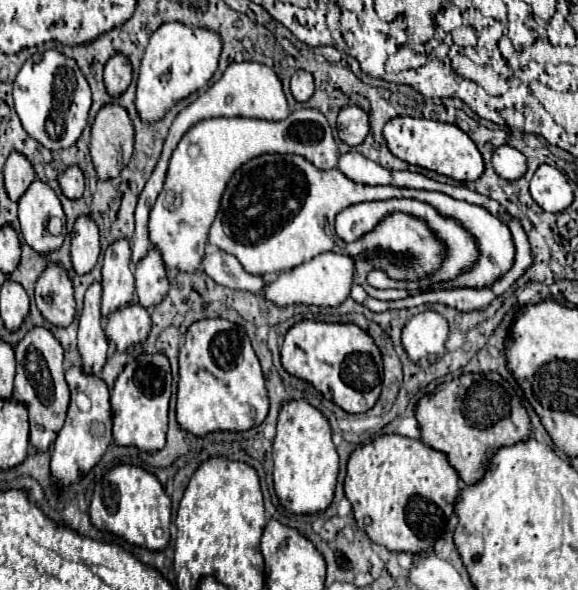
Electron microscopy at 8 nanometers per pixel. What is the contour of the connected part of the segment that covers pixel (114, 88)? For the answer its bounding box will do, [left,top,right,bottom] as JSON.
[105,54,131,98]

